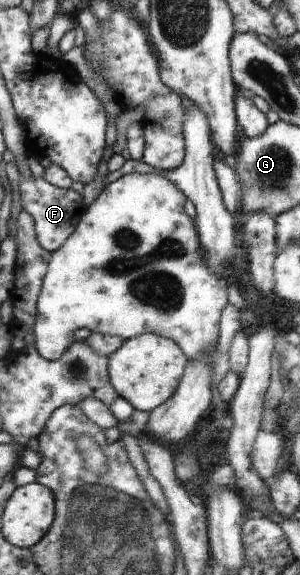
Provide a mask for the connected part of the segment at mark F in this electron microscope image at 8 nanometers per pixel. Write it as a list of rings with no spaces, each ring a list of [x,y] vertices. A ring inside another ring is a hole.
[[[20,176],[19,183],[22,210],[27,211],[34,220],[35,236],[38,243],[52,253],[56,251],[76,229],[77,222],[84,212],[81,206],[83,195],[72,190],[60,189],[44,178]]]

